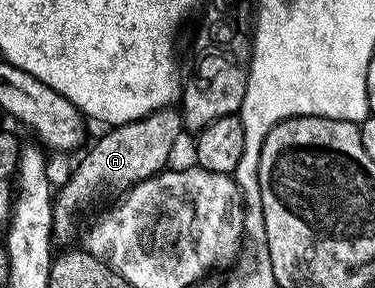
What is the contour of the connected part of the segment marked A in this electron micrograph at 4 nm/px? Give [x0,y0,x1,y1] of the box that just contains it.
[53,108,183,243]

